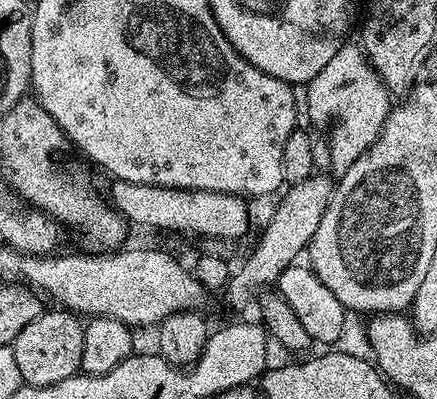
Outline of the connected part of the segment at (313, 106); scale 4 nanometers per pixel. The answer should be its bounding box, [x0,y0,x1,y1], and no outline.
[303,42,390,178]

